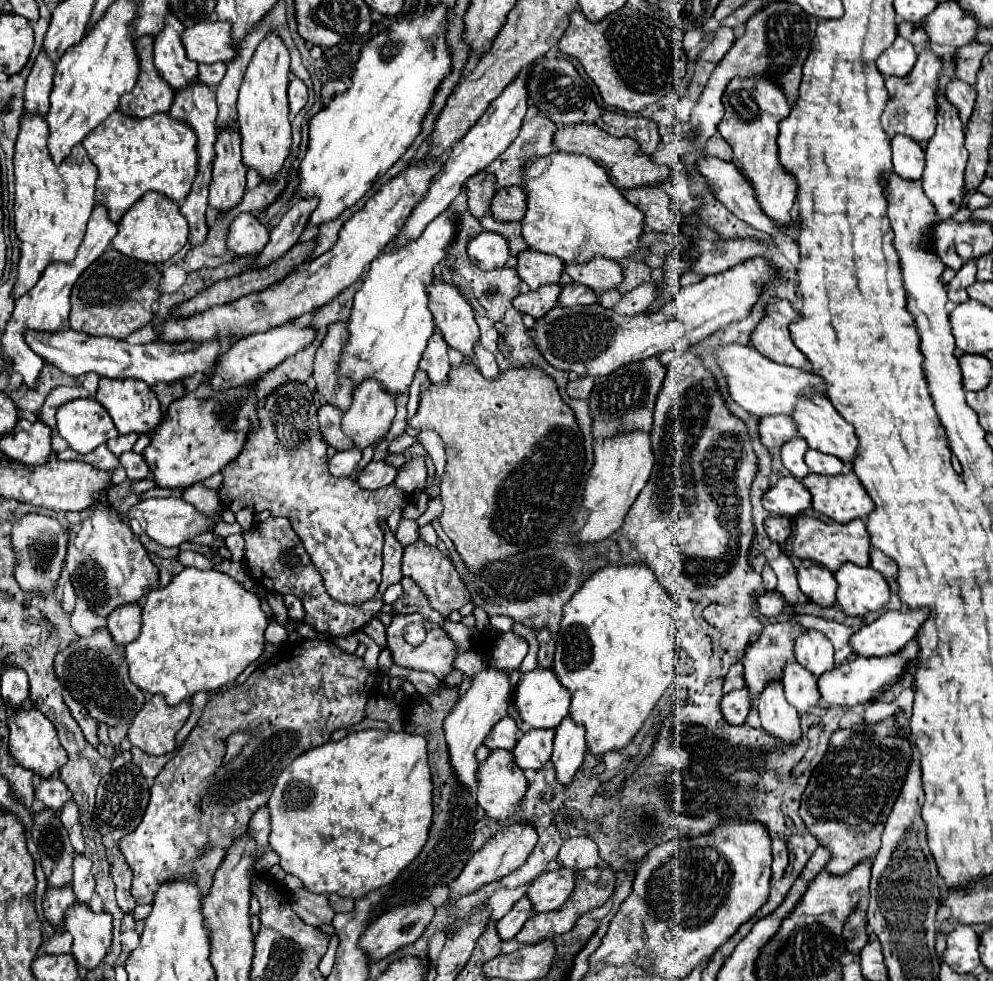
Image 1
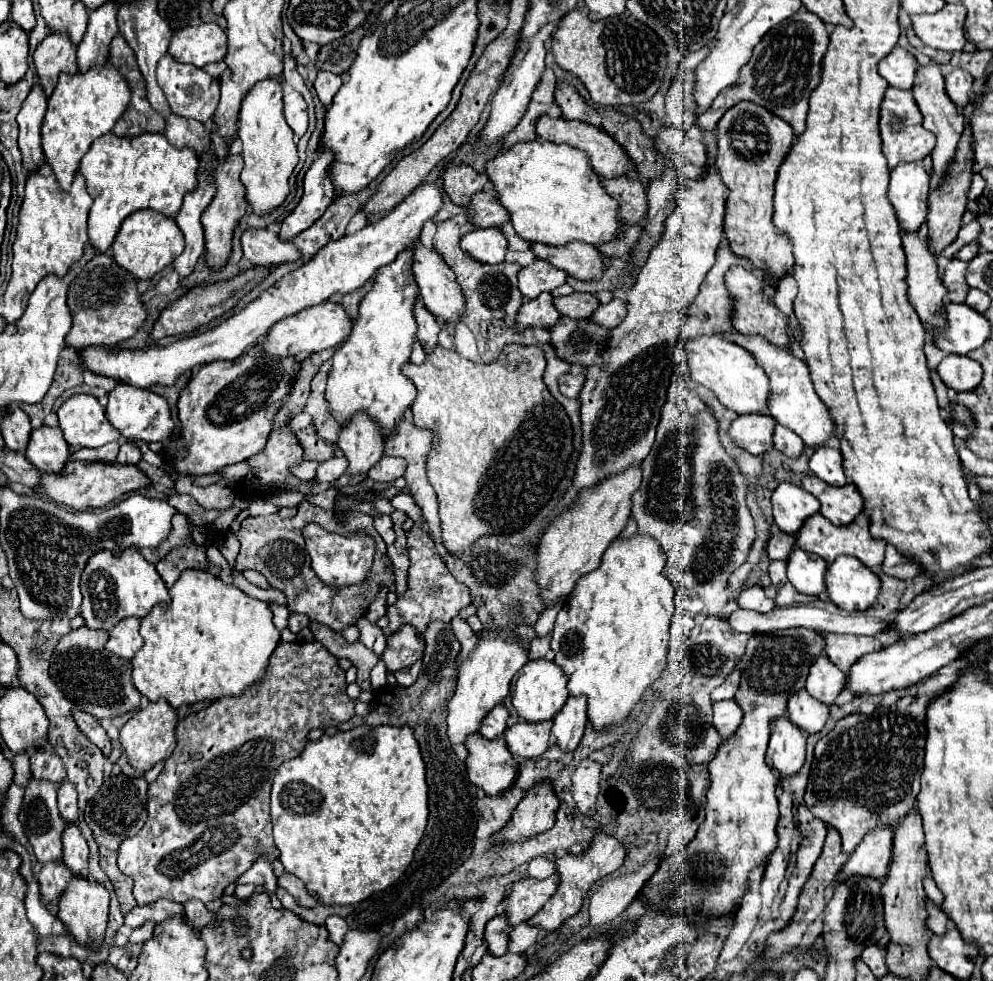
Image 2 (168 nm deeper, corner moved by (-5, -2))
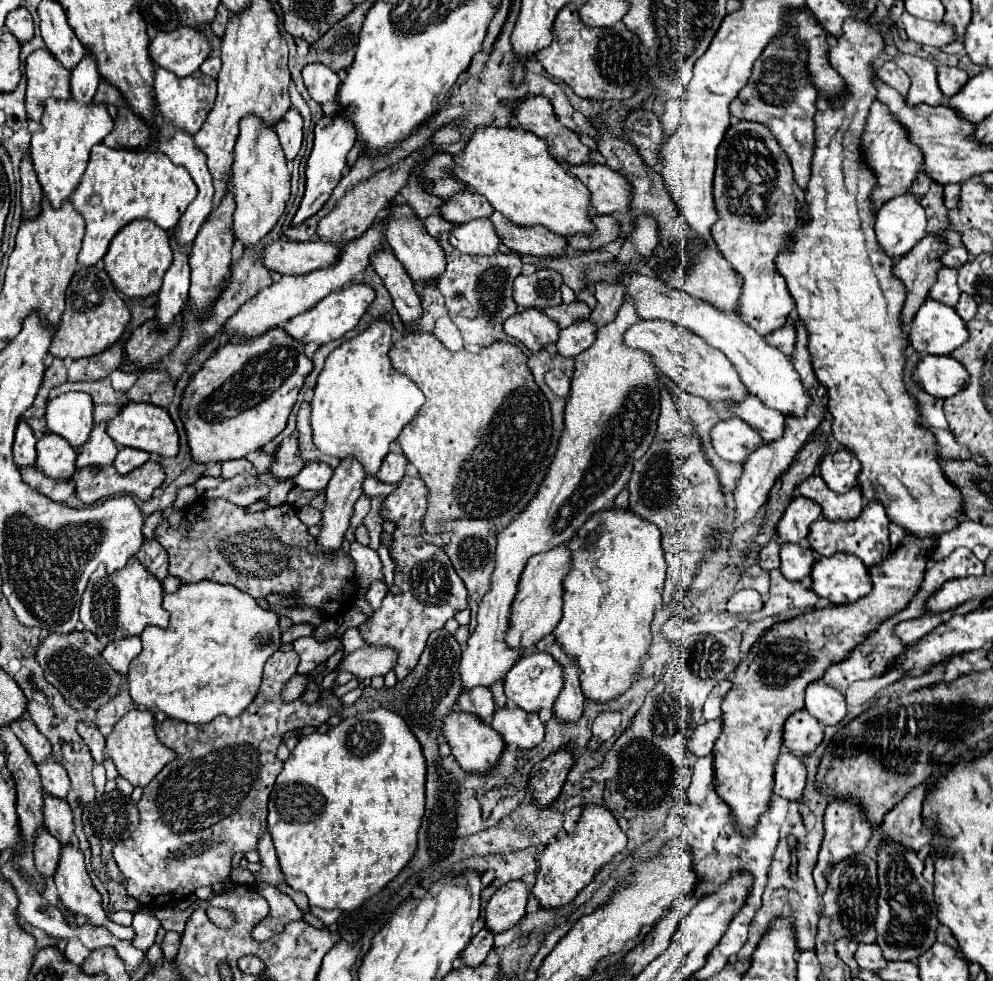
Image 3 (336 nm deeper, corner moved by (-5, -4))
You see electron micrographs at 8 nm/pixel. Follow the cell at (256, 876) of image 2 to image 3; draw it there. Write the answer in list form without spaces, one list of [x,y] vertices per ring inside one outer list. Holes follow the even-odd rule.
[[[258,882],[256,884],[256,892],[260,896],[264,896],[268,900],[268,904],[270,904],[270,916],[268,916],[268,920],[260,922],[254,928],[254,932],[252,932],[252,936],[256,940],[268,940],[270,936],[282,932],[282,928],[288,922],[302,918],[302,912],[296,908],[296,904],[284,892],[280,892],[278,888],[274,888],[274,886],[266,884],[266,882]]]

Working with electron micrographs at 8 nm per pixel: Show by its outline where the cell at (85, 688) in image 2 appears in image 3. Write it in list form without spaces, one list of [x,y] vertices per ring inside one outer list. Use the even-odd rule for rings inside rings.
[[[88,630],[82,632],[70,632],[70,634],[50,634],[46,640],[42,640],[36,660],[44,668],[46,680],[58,688],[58,692],[66,698],[66,702],[72,708],[80,708],[80,702],[84,706],[90,706],[94,710],[108,704],[112,698],[120,694],[120,690],[128,684],[128,678],[120,672],[116,672],[104,658],[102,650],[106,646]]]

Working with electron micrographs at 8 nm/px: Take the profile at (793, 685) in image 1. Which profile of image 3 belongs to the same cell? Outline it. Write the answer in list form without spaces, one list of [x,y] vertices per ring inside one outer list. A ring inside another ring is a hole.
[[[806,708],[794,712],[784,724],[784,746],[796,756],[810,754],[824,738],[824,726],[818,718],[810,716]]]

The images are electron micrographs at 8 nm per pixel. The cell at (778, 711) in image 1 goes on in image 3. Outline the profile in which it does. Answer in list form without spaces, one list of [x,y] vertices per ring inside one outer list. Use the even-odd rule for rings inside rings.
[[[782,752],[774,766],[774,794],[786,800],[798,800],[806,784],[806,766],[792,752]]]

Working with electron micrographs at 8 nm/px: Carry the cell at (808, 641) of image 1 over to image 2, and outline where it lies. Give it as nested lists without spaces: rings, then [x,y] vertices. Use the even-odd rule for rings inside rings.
[[[824,654],[818,656],[810,668],[808,680],[806,680],[806,690],[810,696],[820,700],[826,706],[832,706],[838,698],[838,694],[844,690],[846,684],[846,674],[840,672],[830,658]]]

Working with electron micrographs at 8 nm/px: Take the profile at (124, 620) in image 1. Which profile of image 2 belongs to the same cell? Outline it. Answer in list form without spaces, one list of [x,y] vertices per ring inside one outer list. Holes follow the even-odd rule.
[[[126,618],[126,622],[120,622],[110,630],[110,638],[106,642],[106,650],[112,654],[130,660],[136,650],[142,648],[142,636],[138,632],[140,620],[138,618]]]

